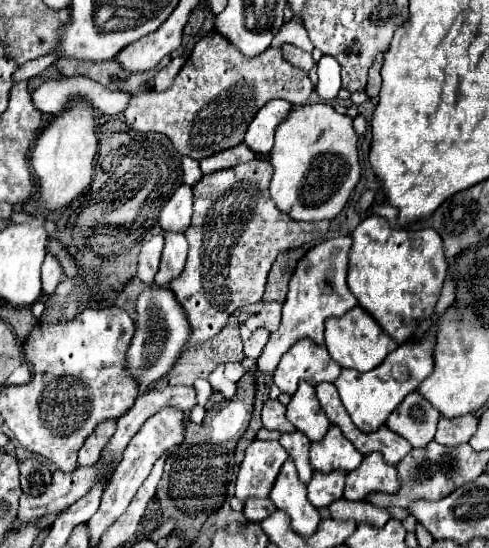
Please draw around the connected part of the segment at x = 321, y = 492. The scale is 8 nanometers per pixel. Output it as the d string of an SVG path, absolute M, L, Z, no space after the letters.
M313 472L313 478L307 484L307 498L315 508L329 506L333 500L339 500L343 496L343 486L345 472Z

